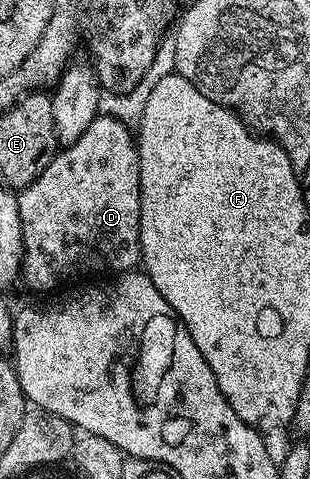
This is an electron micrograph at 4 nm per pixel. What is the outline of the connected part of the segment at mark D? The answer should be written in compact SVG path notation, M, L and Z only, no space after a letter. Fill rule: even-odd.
M97 115L93 119L93 123L89 123L89 127L85 127L85 131L79 139L73 144L60 148L54 159L49 163L49 167L45 167L45 171L41 171L41 175L37 175L37 179L33 179L33 183L29 183L23 189L18 190L20 209L20 225L23 232L23 255L21 268L21 281L28 285L31 289L40 289L41 292L47 293L50 289L55 289L58 285L63 285L66 281L71 281L74 277L91 277L94 273L111 273L107 275L118 275L121 273L132 272L140 264L139 255L139 146L136 138L129 130L128 124L118 121L112 117L104 117Z

